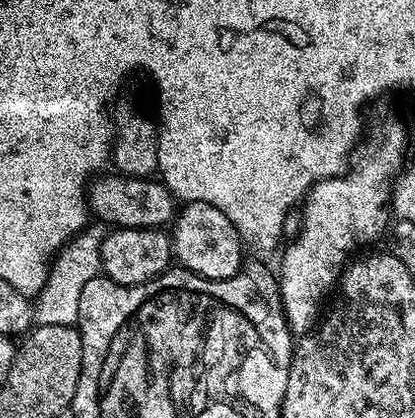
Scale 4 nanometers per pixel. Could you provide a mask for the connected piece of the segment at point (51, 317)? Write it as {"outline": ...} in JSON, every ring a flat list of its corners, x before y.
{"outline":[[92,222,67,245,61,247,59,253,53,259,46,284,36,296,34,318,39,325,75,325,82,289,86,288,86,284,90,280,99,277,103,269,100,246,104,242,107,233,107,227,103,223]]}

